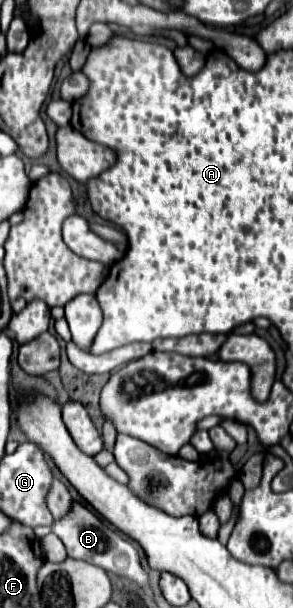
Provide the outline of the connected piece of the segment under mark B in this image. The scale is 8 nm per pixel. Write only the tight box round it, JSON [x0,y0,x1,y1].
[51,502,149,590]

